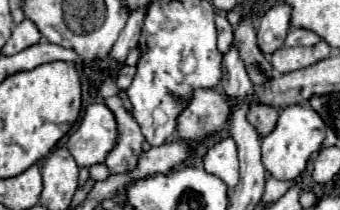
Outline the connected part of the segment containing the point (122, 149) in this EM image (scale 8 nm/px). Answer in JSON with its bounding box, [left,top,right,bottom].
[102,97,144,173]

